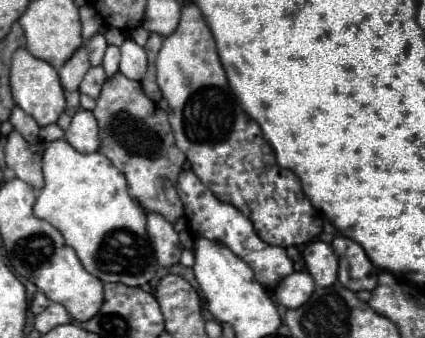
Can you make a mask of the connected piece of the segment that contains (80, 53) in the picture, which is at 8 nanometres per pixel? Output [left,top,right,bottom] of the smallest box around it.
[60,45,90,91]

